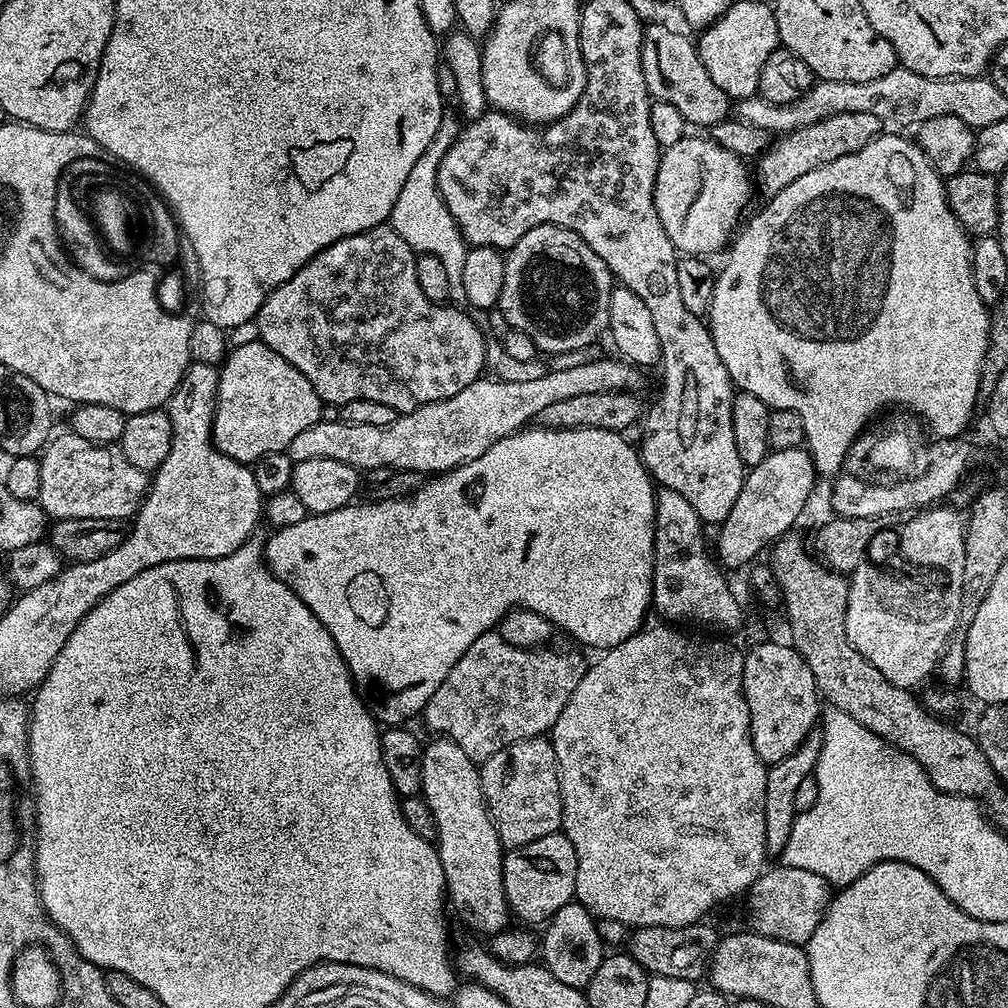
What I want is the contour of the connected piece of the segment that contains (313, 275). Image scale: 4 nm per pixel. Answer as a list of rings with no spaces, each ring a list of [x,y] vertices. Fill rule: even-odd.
[[[390,226],[371,228],[362,234],[354,234],[350,238],[342,238],[334,242],[326,250],[322,250],[309,264],[302,266],[294,278],[282,282],[262,302],[262,306],[256,315],[259,341],[270,350],[282,354],[290,366],[294,366],[314,386],[314,390],[320,396],[325,405],[339,406],[355,400],[369,400],[370,402],[382,402],[382,406],[390,406],[397,414],[412,412],[415,408],[426,406],[430,402],[438,402],[446,398],[454,398],[458,390],[466,390],[475,380],[481,379],[486,368],[486,339],[480,333],[480,328],[464,312],[459,312],[451,303],[436,304],[426,294],[422,294],[422,286],[418,286],[418,274],[416,273],[417,253],[413,252],[410,245],[400,237]]]

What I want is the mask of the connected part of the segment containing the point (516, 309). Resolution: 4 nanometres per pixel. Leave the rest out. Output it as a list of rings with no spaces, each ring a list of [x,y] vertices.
[[[553,224],[534,226],[530,234],[522,234],[514,247],[507,249],[504,265],[506,282],[502,282],[498,312],[504,315],[508,328],[517,328],[522,330],[522,334],[530,334],[541,353],[576,352],[594,343],[600,335],[605,335],[614,277],[606,262],[602,262],[602,258],[598,258],[598,254],[594,254],[594,250],[590,250],[590,246],[586,246],[578,234]]]

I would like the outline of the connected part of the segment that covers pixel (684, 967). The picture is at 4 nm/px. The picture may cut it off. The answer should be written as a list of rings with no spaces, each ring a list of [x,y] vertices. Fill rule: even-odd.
[[[708,922],[682,926],[681,928],[671,928],[670,926],[646,926],[637,928],[627,937],[627,955],[633,956],[644,971],[652,976],[665,975],[668,978],[682,978],[693,982],[699,981],[699,976],[703,977],[708,971],[708,965],[712,963],[712,955],[718,943],[718,935]]]

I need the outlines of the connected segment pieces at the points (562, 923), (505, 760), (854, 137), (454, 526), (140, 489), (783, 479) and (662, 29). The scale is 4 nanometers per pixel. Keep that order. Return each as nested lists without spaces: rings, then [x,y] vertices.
[[[573,902],[554,913],[543,925],[542,932],[544,940],[542,936],[538,948],[542,953],[543,967],[548,968],[558,982],[566,982],[566,986],[581,990],[587,989],[590,978],[594,978],[594,970],[598,970],[606,955],[606,943],[600,936],[597,917],[587,912],[583,904]]]
[[[532,736],[528,740],[519,740],[494,754],[479,765],[480,785],[484,800],[488,803],[488,815],[492,817],[500,843],[505,849],[521,848],[530,842],[538,842],[538,838],[546,838],[546,834],[561,831],[564,823],[562,814],[562,794],[556,769],[556,755],[551,739],[544,736]]]
[[[834,114],[830,118],[822,118],[822,122],[814,122],[814,126],[806,126],[793,132],[785,132],[780,140],[764,149],[754,164],[754,184],[764,198],[777,196],[794,178],[802,178],[802,174],[810,174],[818,166],[826,162],[834,162],[838,158],[846,158],[846,154],[854,154],[862,150],[871,140],[881,135],[882,121],[874,118],[874,114]]]
[[[525,426],[494,442],[494,446],[490,446],[482,458],[474,458],[474,462],[425,479],[411,495],[396,496],[391,500],[376,498],[372,500],[373,504],[353,502],[326,514],[309,514],[294,526],[275,529],[271,533],[273,536],[264,544],[264,559],[271,572],[286,586],[290,586],[294,594],[306,602],[318,622],[326,626],[352,675],[353,685],[362,693],[373,717],[384,726],[403,725],[411,716],[419,717],[423,713],[426,702],[430,702],[430,694],[442,686],[442,678],[450,674],[454,662],[458,662],[458,658],[470,650],[479,636],[493,631],[511,608],[525,608],[534,614],[542,614],[542,618],[549,620],[553,629],[564,628],[565,634],[573,636],[577,640],[573,641],[585,649],[613,648],[645,627],[644,615],[653,607],[653,524],[656,521],[657,489],[640,459],[639,451],[633,445],[631,448],[624,438],[619,432],[597,428]]]
[[[71,430],[65,431],[65,436],[58,436],[39,457],[42,490],[38,503],[45,516],[53,521],[66,518],[127,521],[135,517],[148,492],[149,473],[130,466],[119,447],[86,442],[86,438],[78,438]]]
[[[807,447],[790,450],[769,451],[758,466],[754,466],[745,475],[742,490],[738,490],[738,502],[730,514],[718,526],[715,555],[725,569],[751,565],[760,551],[767,549],[774,541],[789,533],[796,519],[804,512],[812,491],[816,488],[818,473],[812,453]]]
[[[649,23],[640,43],[642,54],[642,74],[646,78],[648,94],[652,100],[670,102],[686,118],[689,126],[700,130],[711,130],[715,124],[729,119],[733,111],[733,101],[710,78],[706,66],[702,66],[700,49],[691,39],[673,34],[665,25]]]

